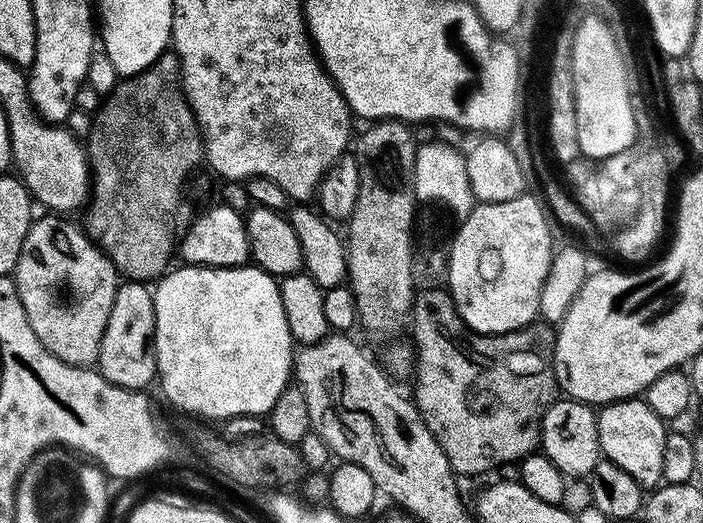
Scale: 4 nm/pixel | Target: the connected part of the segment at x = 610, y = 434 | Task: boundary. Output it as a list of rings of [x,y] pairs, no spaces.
[[[640,398],[618,400],[615,404],[605,404],[599,409],[598,442],[603,459],[614,462],[630,478],[639,482],[641,489],[652,490],[662,480],[662,450],[666,435],[666,422],[647,402]]]

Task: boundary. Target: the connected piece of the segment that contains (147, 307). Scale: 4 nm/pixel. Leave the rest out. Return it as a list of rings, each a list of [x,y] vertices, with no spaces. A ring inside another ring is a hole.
[[[124,282],[117,287],[114,306],[106,318],[108,324],[100,336],[100,364],[98,371],[110,383],[133,390],[147,389],[147,384],[157,379],[156,375],[156,307],[152,301],[153,289],[144,282]]]

